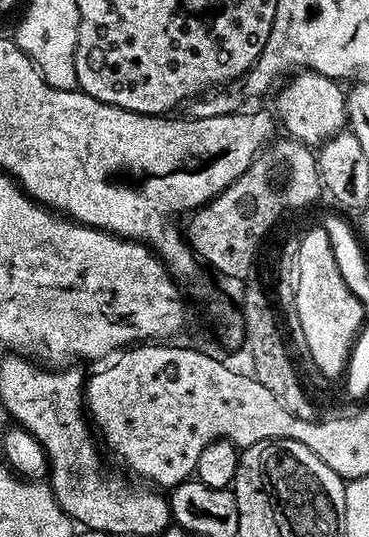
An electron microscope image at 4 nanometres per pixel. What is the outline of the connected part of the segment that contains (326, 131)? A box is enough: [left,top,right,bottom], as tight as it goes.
[272,69,348,147]

